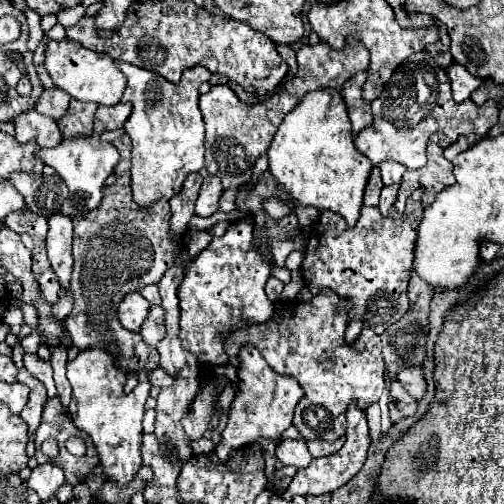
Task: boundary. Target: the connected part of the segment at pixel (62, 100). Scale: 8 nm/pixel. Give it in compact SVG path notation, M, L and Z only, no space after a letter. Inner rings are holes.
M50 87L50 89L44 89L40 99L36 101L36 111L38 113L44 113L52 119L60 119L66 109L68 109L68 101L70 101L70 95L64 93L62 89L56 89L56 87Z

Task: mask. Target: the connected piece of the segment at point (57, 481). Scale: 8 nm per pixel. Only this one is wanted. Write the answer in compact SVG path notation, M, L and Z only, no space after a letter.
M42 463L36 469L32 469L32 475L28 479L28 489L34 489L42 501L52 497L60 485L64 485L64 473L58 465Z

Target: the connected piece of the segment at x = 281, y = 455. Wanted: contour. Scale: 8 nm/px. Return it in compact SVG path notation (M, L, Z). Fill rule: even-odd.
M296 439L280 441L276 455L284 465L294 465L296 469L304 469L312 461L312 455L308 453L304 439L300 439L300 441L296 441Z

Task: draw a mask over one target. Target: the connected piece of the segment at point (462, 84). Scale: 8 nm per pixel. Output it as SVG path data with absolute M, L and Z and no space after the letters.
M452 63L448 69L448 77L452 81L452 97L456 103L462 103L464 99L470 97L470 93L482 85L482 79L474 77L472 73L468 73L464 69L464 65L460 67L458 63Z

